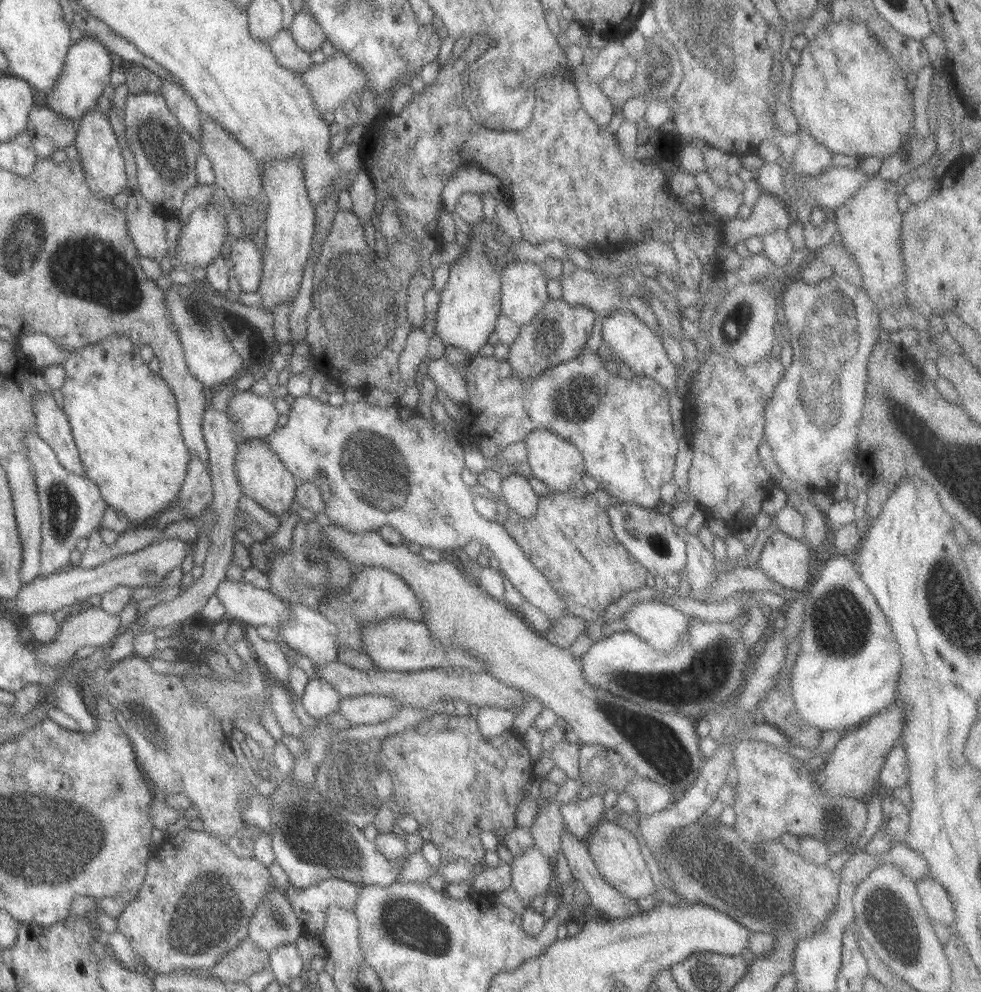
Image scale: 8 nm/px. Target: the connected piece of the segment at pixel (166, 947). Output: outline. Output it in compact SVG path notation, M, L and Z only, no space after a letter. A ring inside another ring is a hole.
M185 827L183 830L176 833L174 836L163 839L158 844L154 845L151 852L152 859L146 859L146 870L144 873L144 880L135 895L135 899L129 901L123 907L123 910L115 918L117 924L116 932L122 934L127 940L129 947L134 955L137 957L139 968L145 971L156 973L171 973L172 971L184 969L192 971L204 971L209 970L215 966L215 962L219 962L219 958L227 954L229 950L236 948L237 944L247 937L247 926L255 907L261 903L261 899L265 898L265 895L269 893L269 887L274 885L271 876L267 870L268 867L264 867L260 862L254 862L251 858L247 858L243 853L236 848L235 844L230 842L221 842L218 838L213 838L203 831L192 831Z

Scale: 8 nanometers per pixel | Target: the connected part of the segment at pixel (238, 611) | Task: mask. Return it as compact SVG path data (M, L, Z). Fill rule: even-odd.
M223 579L214 595L224 608L226 619L242 626L272 626L277 628L288 617L285 601L271 591L249 583Z

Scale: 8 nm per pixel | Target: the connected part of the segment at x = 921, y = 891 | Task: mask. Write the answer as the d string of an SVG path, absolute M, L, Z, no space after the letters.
M930 878L915 881L915 891L932 925L951 926L953 907L947 897L947 891Z

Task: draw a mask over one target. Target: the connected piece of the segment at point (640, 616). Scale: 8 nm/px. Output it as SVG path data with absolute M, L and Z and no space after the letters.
M658 598L637 601L621 616L631 634L636 634L655 652L665 654L688 632L690 620Z

